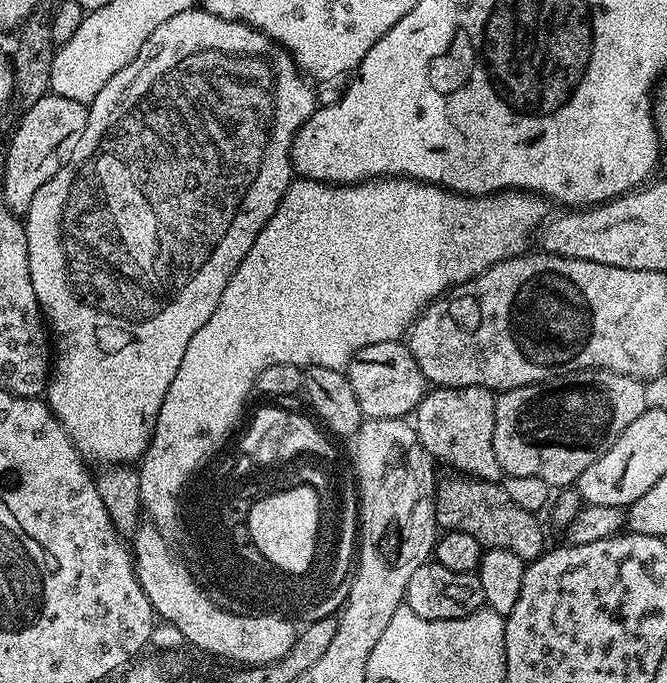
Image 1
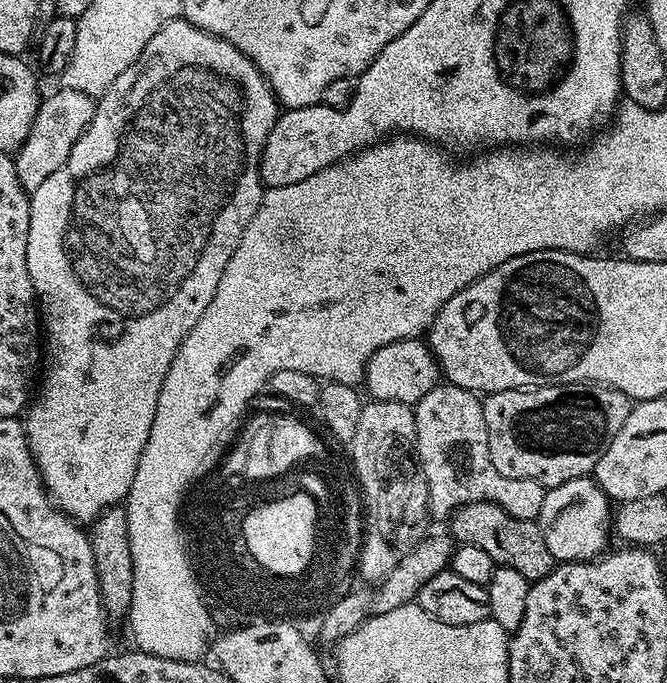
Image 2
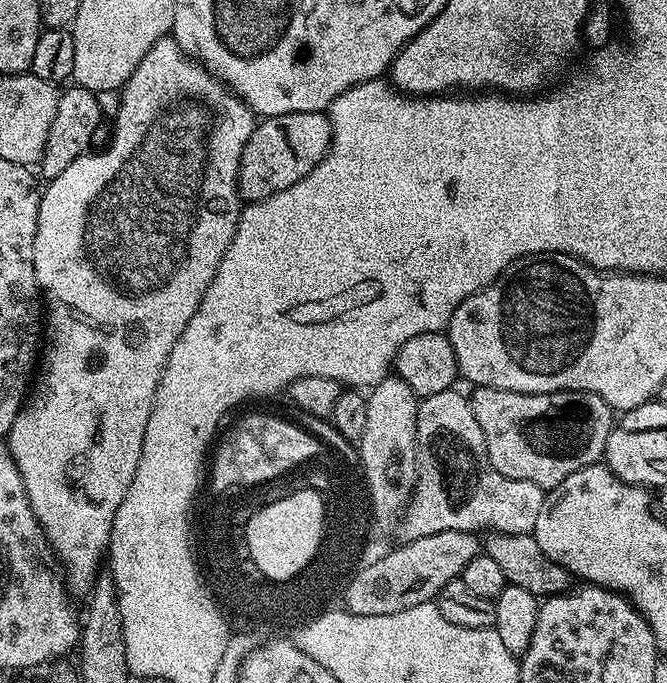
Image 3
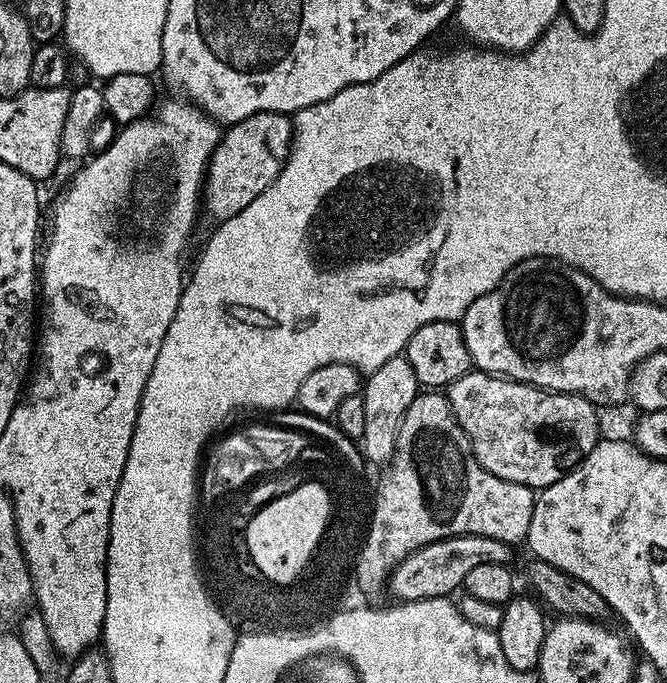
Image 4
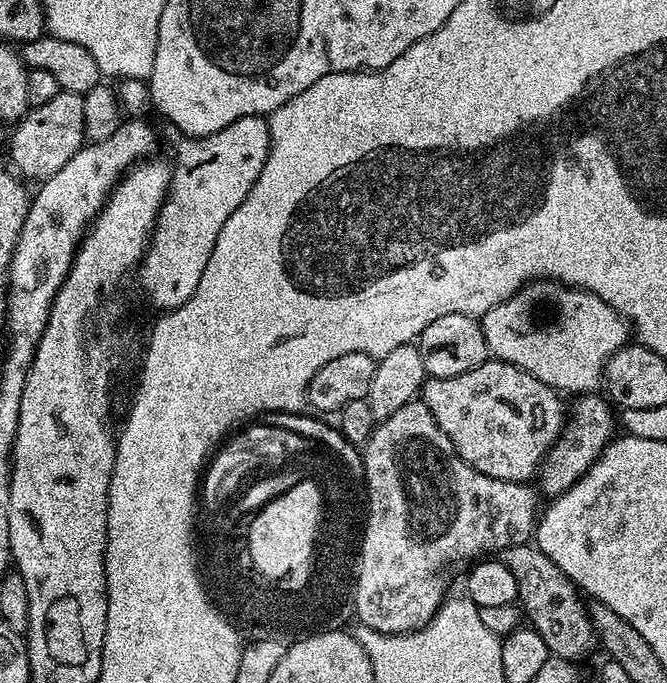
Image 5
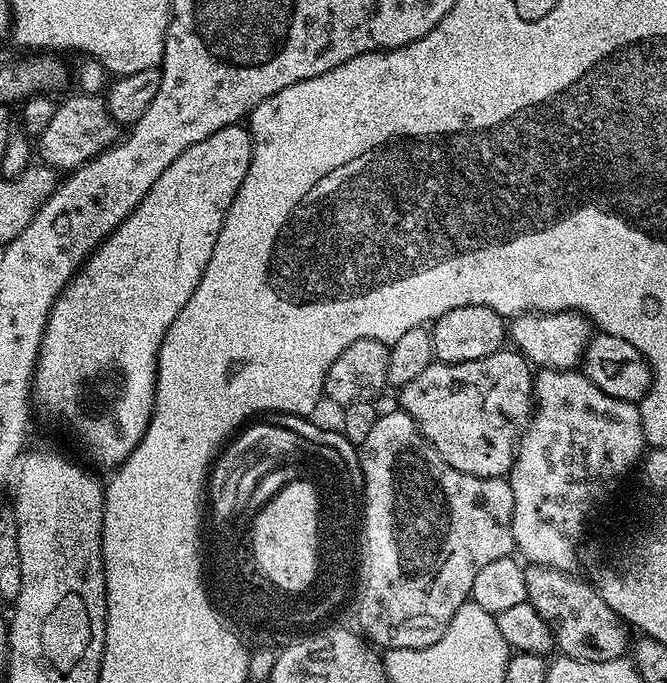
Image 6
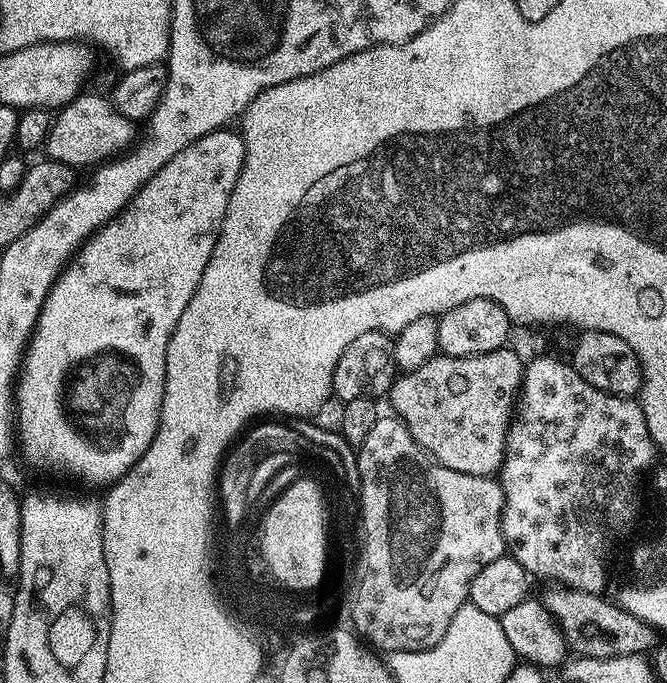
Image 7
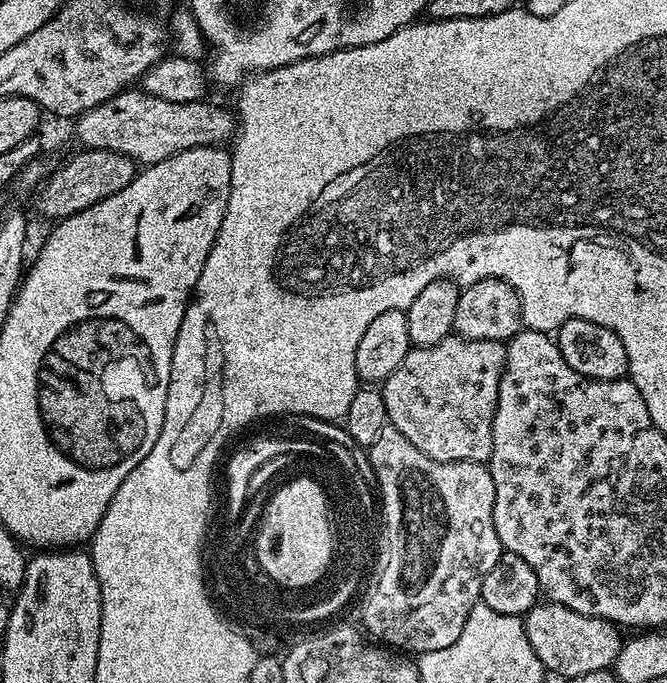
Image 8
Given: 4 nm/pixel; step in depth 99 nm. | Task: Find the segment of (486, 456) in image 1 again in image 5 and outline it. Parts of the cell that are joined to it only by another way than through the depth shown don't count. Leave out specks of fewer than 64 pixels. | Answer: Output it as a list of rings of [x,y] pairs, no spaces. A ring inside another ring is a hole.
[[[423,399],[411,400],[402,406],[402,410],[394,410],[390,418],[379,421],[368,443],[363,445],[362,457],[369,508],[372,510],[355,614],[355,619],[363,627],[387,636],[419,632],[436,617],[436,611],[446,599],[444,587],[448,584],[448,576],[444,571],[451,564],[491,557],[512,544],[525,543],[533,535],[538,518],[537,493],[532,493],[527,483],[515,484],[490,478],[470,467],[453,452],[450,438],[442,434]],[[442,530],[452,532],[438,540]]]

